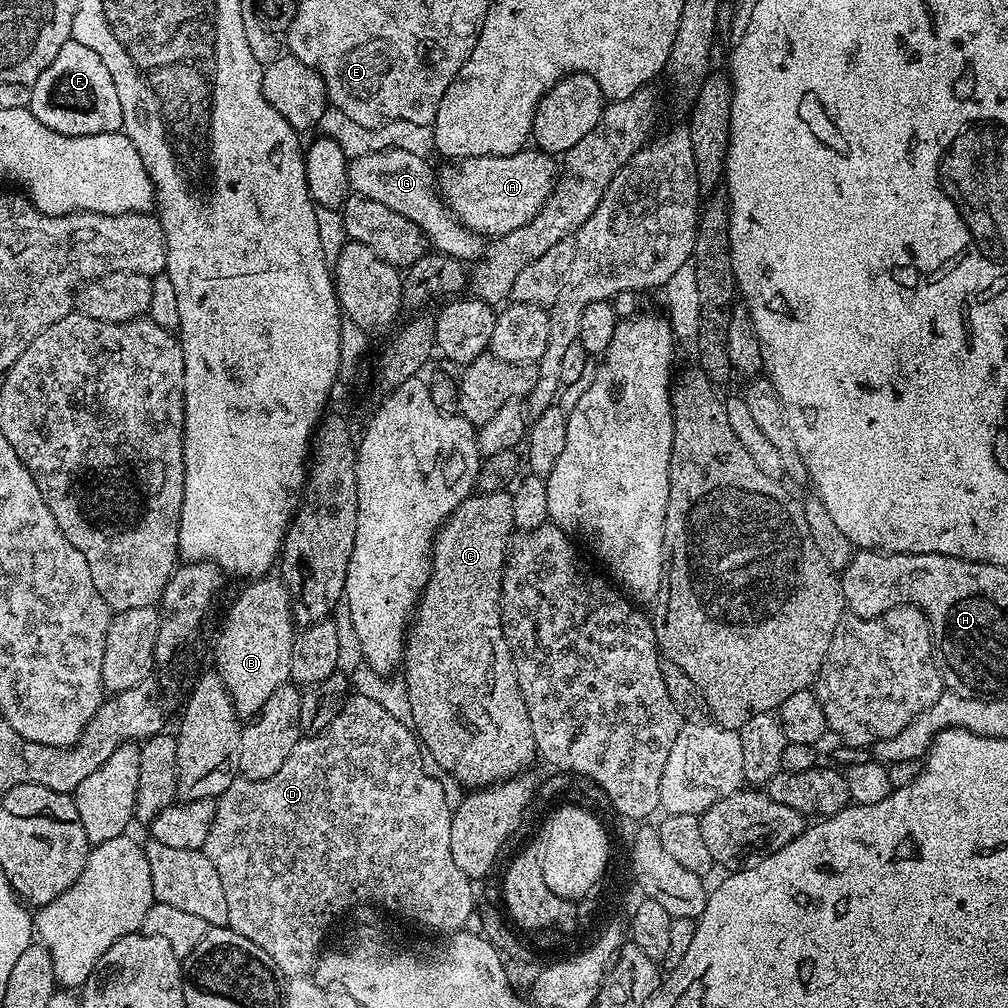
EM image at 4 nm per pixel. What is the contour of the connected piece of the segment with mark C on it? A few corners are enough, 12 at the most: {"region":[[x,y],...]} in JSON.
{"region":[[511,491],[432,542],[414,731],[468,790],[538,756],[500,613]]}

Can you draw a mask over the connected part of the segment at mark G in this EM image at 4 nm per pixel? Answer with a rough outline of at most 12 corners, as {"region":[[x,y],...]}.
{"region":[[419,152],[355,157],[348,186],[475,262],[486,240],[452,213]]}

